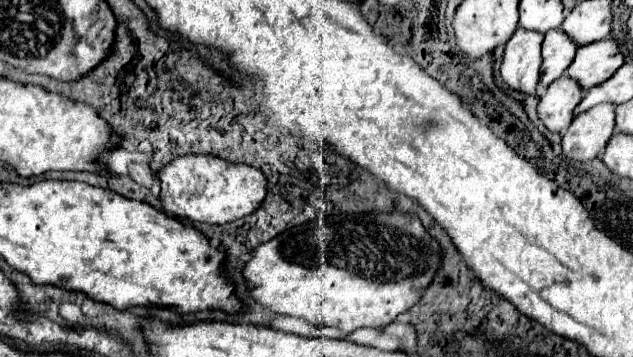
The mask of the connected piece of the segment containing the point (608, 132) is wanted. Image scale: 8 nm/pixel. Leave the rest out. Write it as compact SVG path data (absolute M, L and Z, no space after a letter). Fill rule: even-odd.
M600 104L578 114L562 136L562 152L576 162L598 158L614 132L614 104Z

